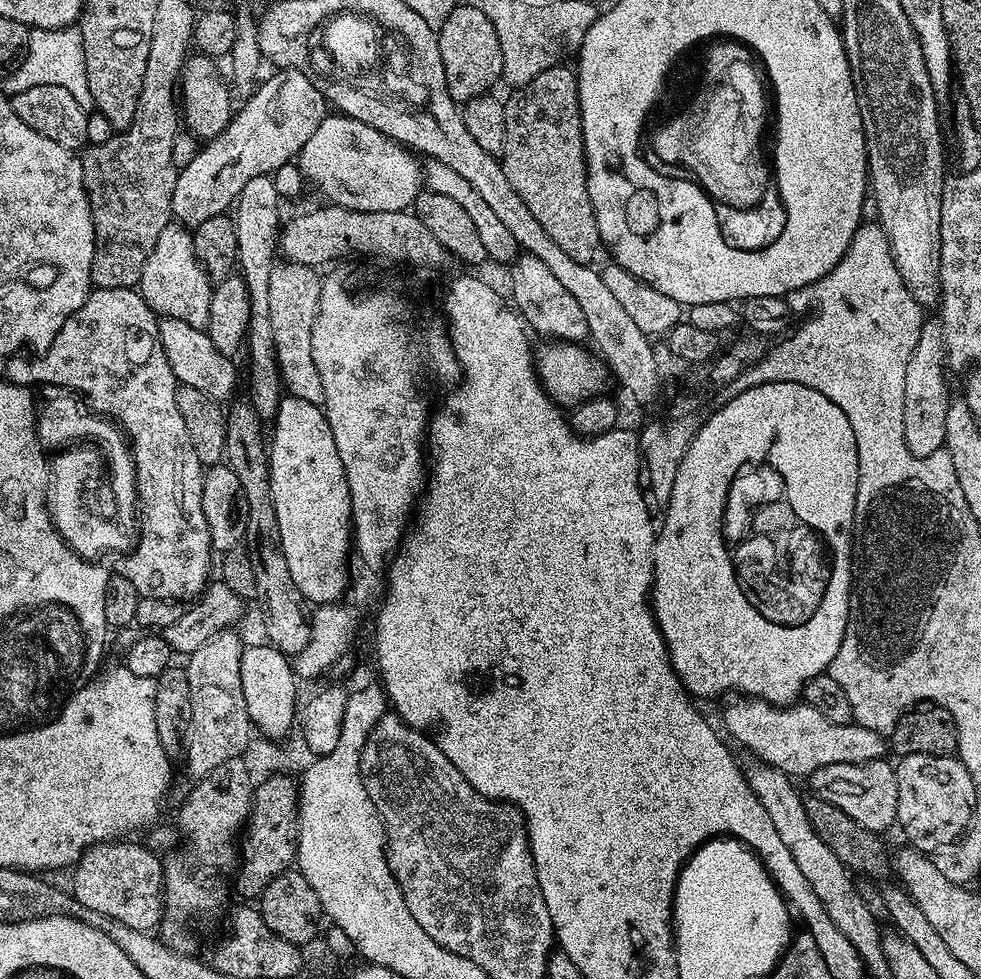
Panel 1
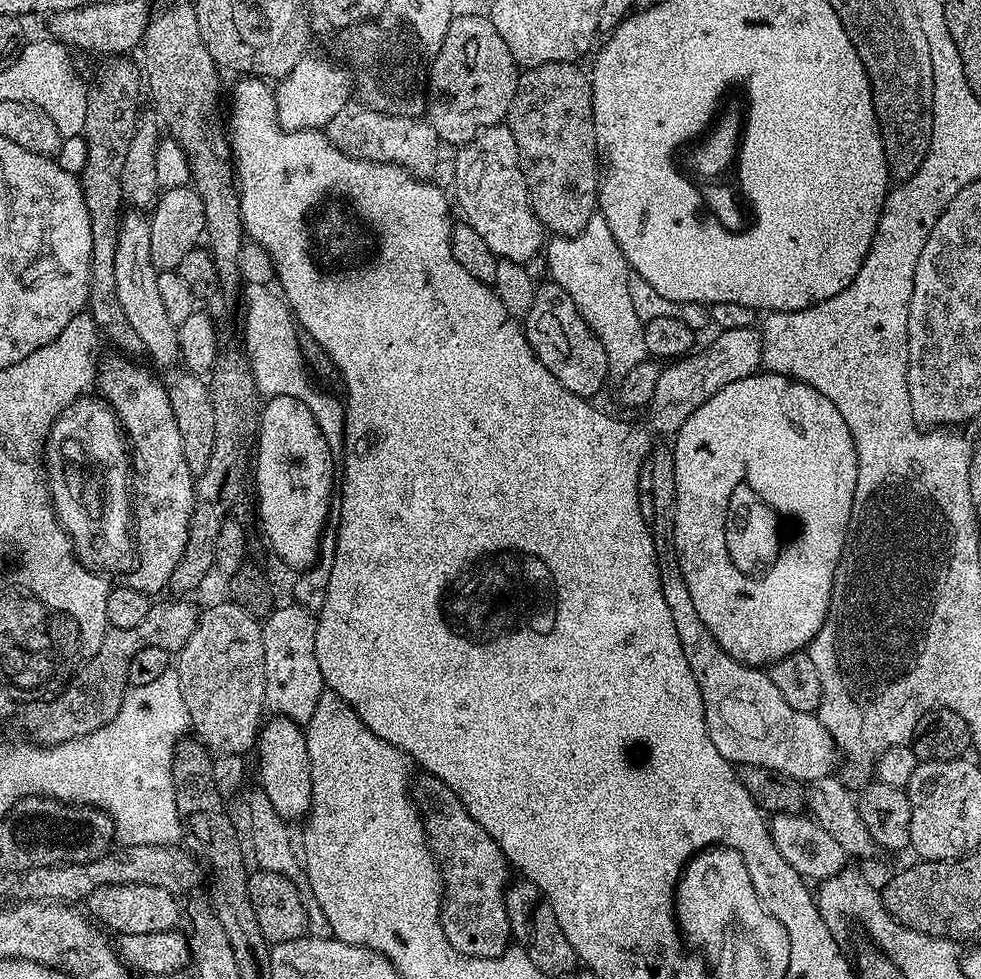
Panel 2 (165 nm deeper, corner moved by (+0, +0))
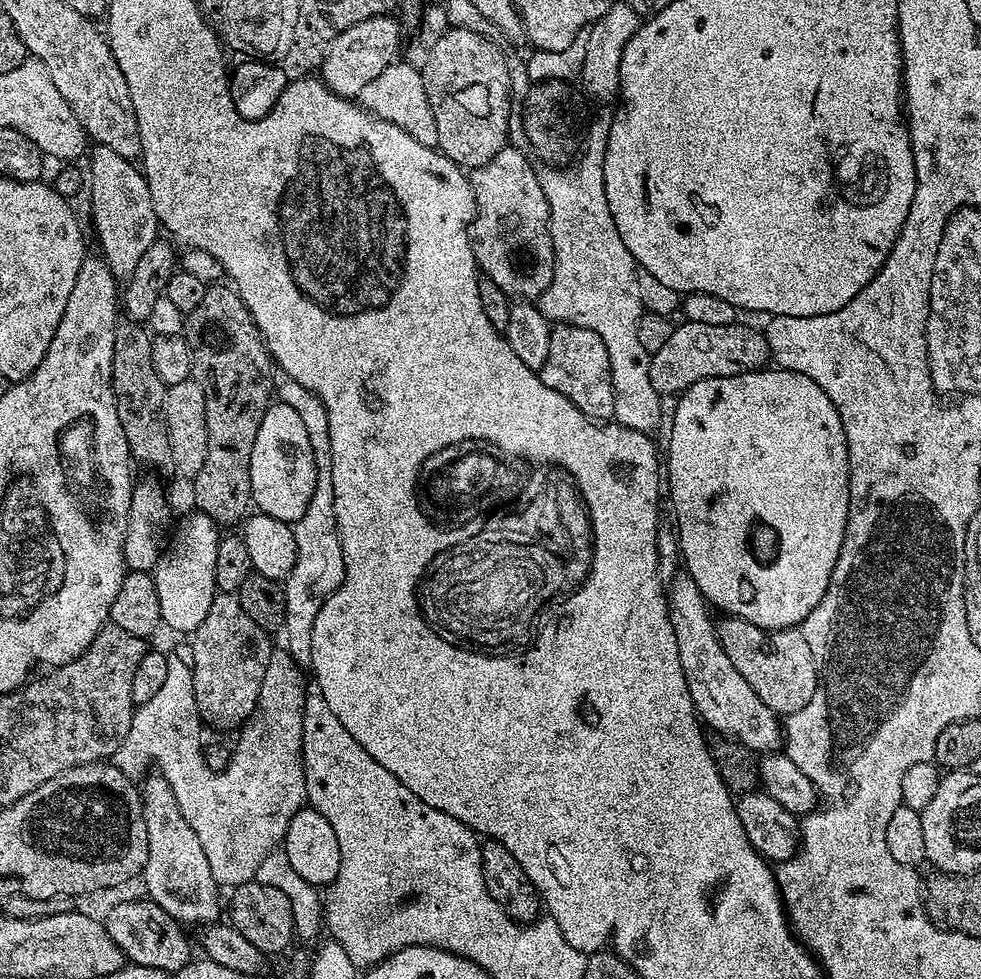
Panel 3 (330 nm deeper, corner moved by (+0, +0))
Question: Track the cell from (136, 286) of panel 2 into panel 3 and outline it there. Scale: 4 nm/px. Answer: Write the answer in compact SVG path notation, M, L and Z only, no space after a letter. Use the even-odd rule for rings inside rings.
M96 144L91 152L92 161L88 164L89 169L87 168L90 175L86 180L86 188L87 191L92 191L92 224L96 227L97 238L100 239L98 252L116 275L117 281L124 282L131 276L134 266L138 266L142 254L146 254L146 250L150 250L150 246L158 239L158 221L154 214L154 202L150 198L150 186L143 171L133 161L122 158L122 154L114 154L114 150L101 144Z

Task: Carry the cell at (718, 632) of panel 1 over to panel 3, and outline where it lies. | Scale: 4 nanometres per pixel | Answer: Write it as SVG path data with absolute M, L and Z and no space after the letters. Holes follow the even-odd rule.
M775 366L765 367L763 370L758 372L734 374L733 376L723 376L722 378L706 378L702 382L694 382L694 386L690 386L686 391L679 393L678 399L675 403L676 402L676 409L672 412L672 429L668 432L666 492L667 495L668 492L672 495L672 504L676 507L676 520L674 519L674 527L678 533L678 539L680 541L680 554L682 557L683 567L690 574L690 578L694 578L694 582L698 582L698 590L702 590L702 594L704 595L705 600L708 601L709 605L711 605L713 609L721 608L721 613L729 616L737 616L746 622L750 622L754 626L766 628L770 632L781 632L783 628L795 628L803 625L805 618L810 614L810 610L814 610L814 606L818 606L818 602L822 602L822 594L826 594L826 586L830 586L830 578L834 574L834 566L838 562L838 554L842 550L842 538L846 534L846 522L848 521L848 511L850 510L848 443L846 442L844 427L842 426L842 418L838 414L834 402L830 402L826 390L822 390L822 386L818 386L818 382L814 382L812 378L806 378L806 374L789 372L787 368L777 368Z

